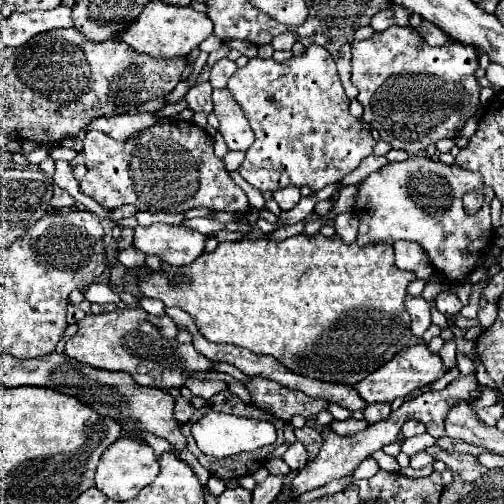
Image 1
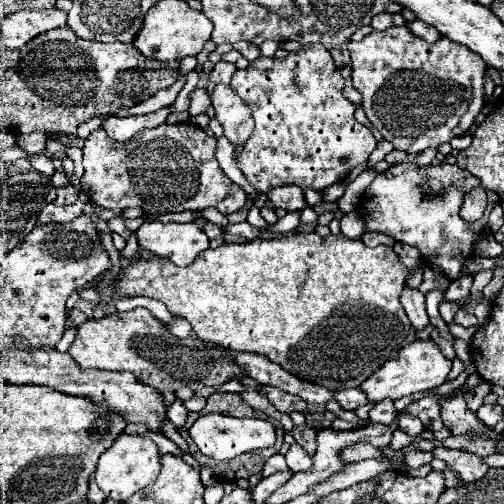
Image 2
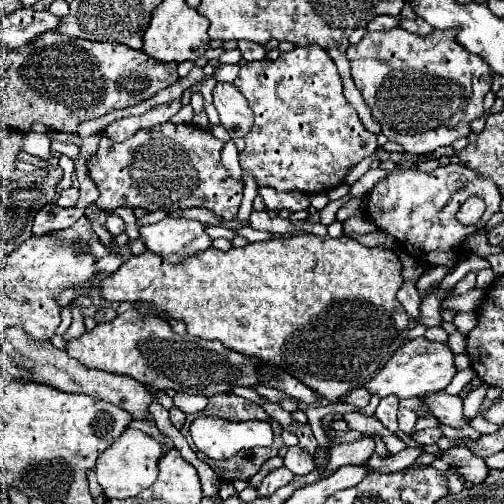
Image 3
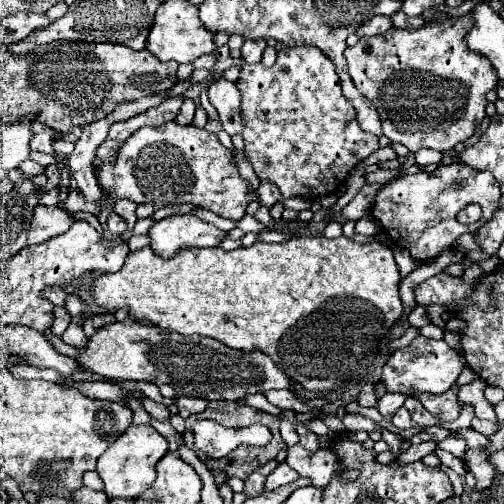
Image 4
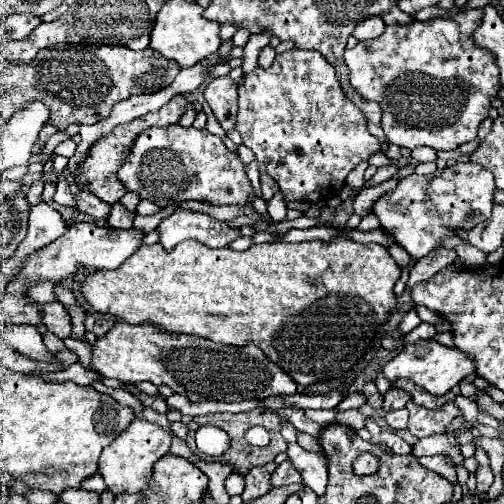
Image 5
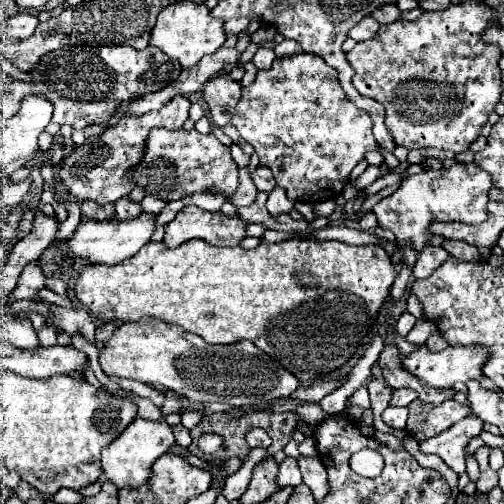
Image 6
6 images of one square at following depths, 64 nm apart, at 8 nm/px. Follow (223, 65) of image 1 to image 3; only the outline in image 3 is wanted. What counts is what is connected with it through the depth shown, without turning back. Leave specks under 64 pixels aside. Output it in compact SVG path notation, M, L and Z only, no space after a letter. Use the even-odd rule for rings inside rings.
M218 64L214 78L218 82L234 82L234 78L238 76L238 70L240 70L238 64Z

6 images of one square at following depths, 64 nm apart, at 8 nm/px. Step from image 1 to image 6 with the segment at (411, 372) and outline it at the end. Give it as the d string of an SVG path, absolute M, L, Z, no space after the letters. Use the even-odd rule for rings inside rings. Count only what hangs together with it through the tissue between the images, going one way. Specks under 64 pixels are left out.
M420 346L416 352L408 354L404 358L404 368L412 372L418 380L424 384L430 384L434 388L452 388L456 382L468 382L468 380L480 380L484 376L482 366L488 358L488 350L482 346L448 346L442 352L430 352L426 346Z

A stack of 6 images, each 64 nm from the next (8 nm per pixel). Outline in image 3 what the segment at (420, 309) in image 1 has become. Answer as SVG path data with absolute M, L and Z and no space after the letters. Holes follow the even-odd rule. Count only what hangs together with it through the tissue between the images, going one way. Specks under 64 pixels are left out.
M406 280L402 284L402 288L398 290L398 300L400 304L404 306L404 310L408 312L410 318L418 318L418 308L420 308L420 296L418 296L418 290L416 290L416 280Z

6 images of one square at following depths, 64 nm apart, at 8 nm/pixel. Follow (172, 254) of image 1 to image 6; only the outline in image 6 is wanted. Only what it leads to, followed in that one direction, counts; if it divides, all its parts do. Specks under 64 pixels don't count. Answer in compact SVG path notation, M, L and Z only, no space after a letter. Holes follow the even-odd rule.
M186 206L166 224L164 244L178 248L180 244L200 238L212 246L238 246L246 234L246 222L240 216L226 216L220 210L208 212L198 206Z

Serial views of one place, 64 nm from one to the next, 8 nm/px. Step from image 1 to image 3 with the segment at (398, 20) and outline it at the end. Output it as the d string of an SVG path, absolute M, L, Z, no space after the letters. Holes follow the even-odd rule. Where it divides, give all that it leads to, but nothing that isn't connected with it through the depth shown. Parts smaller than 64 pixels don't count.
M376 16L372 22L368 22L366 30L370 32L376 32L376 30L390 30L390 28L396 28L398 26L398 16Z

